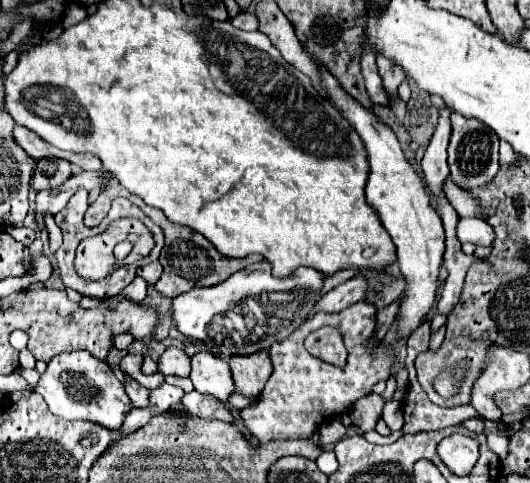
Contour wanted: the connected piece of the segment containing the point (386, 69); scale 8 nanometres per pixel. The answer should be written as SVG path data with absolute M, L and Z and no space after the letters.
M377 57L377 67L387 95L397 97L397 87L405 81L405 73L401 69L395 69L395 65L391 65L391 61L387 61L385 57Z

